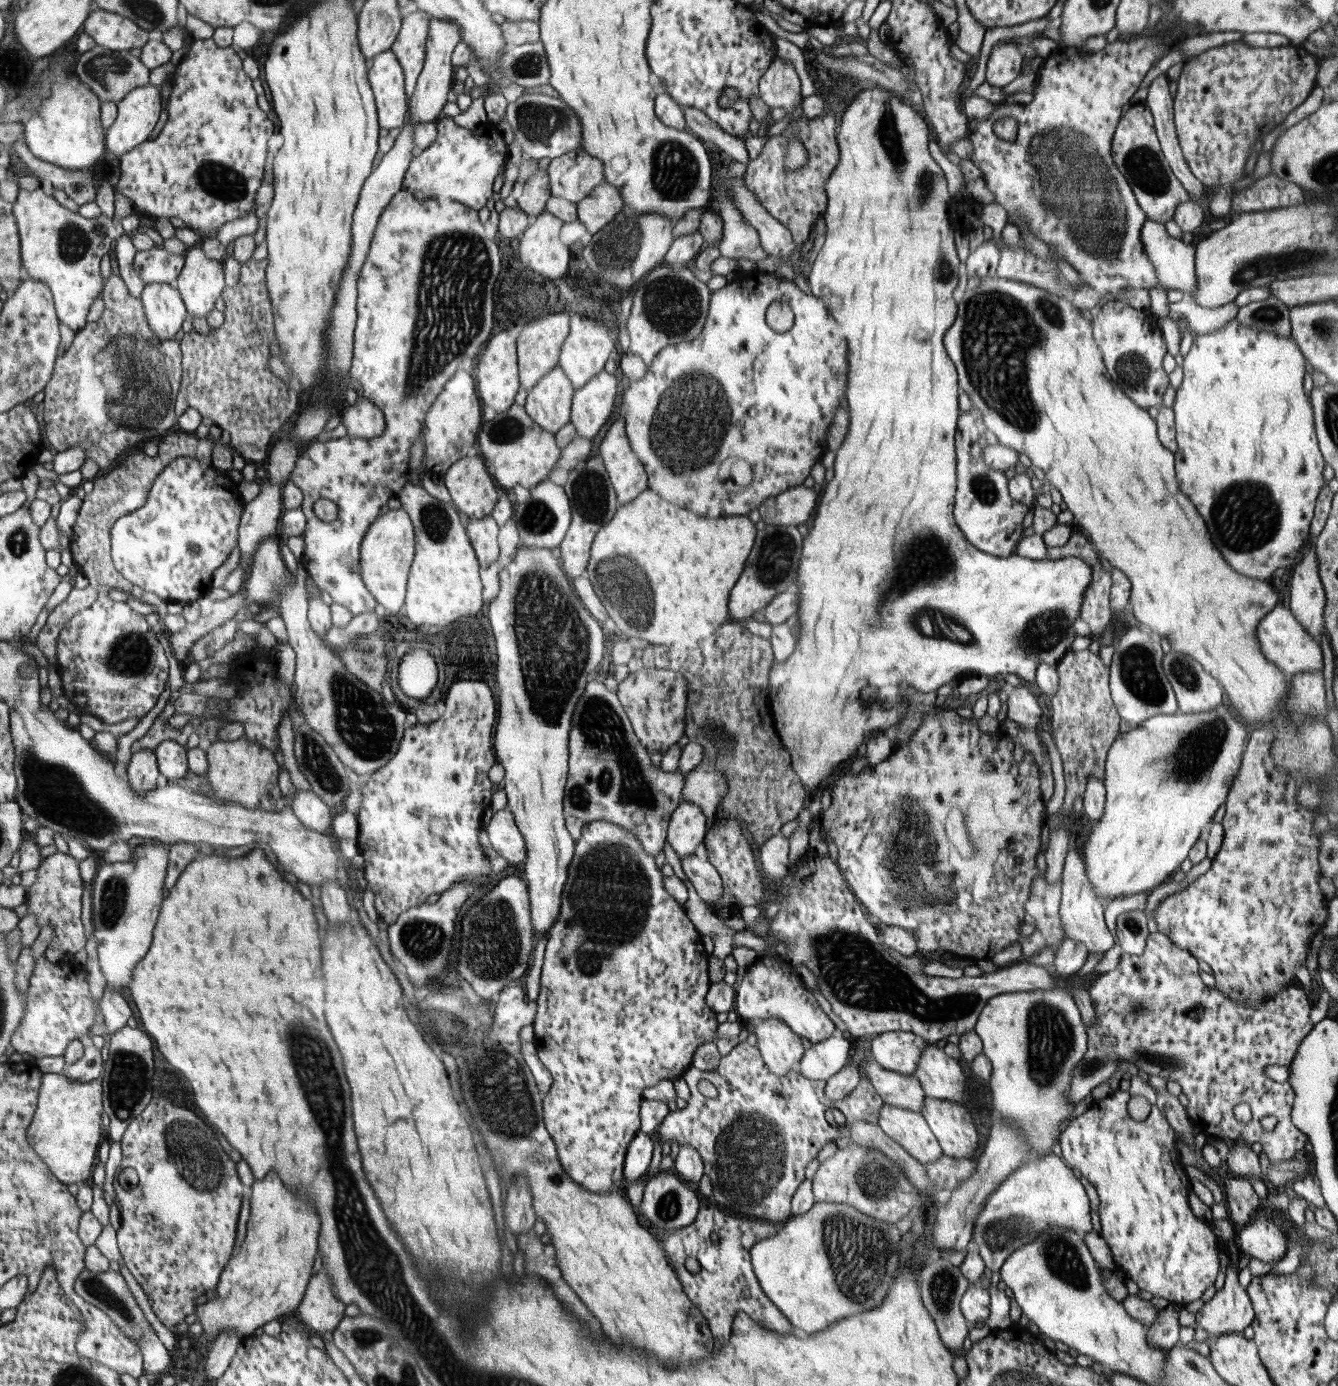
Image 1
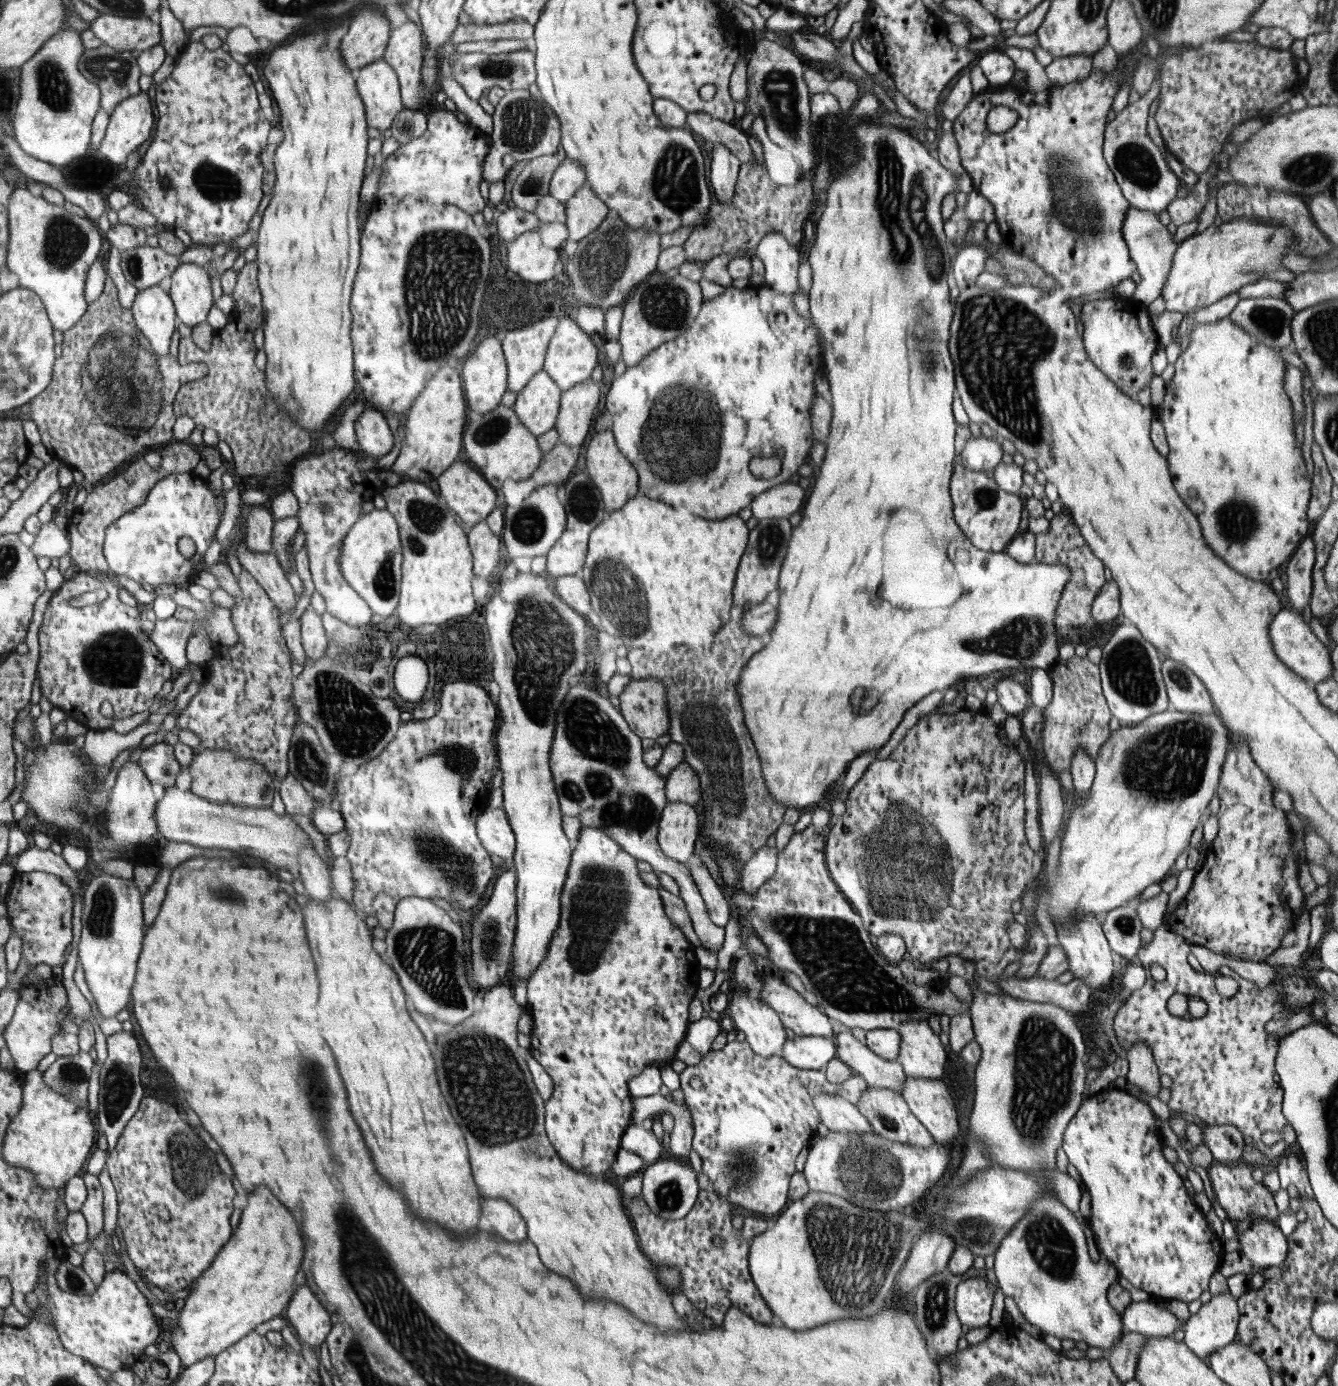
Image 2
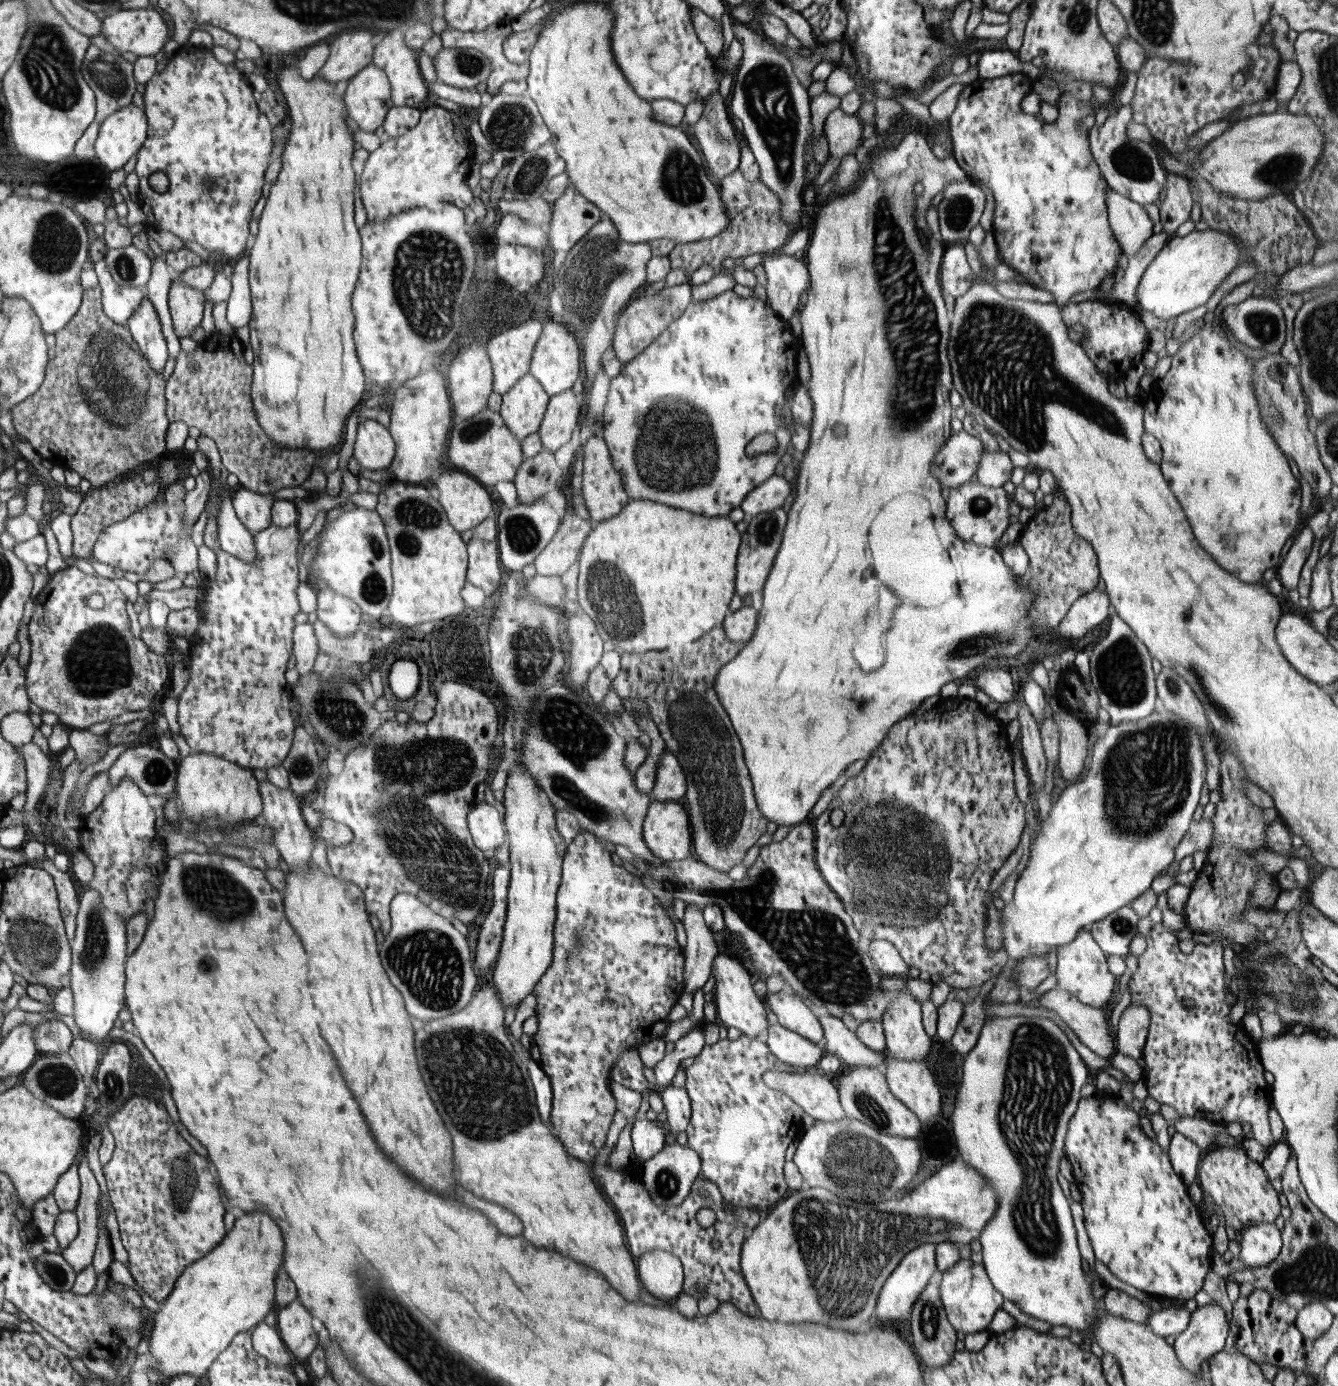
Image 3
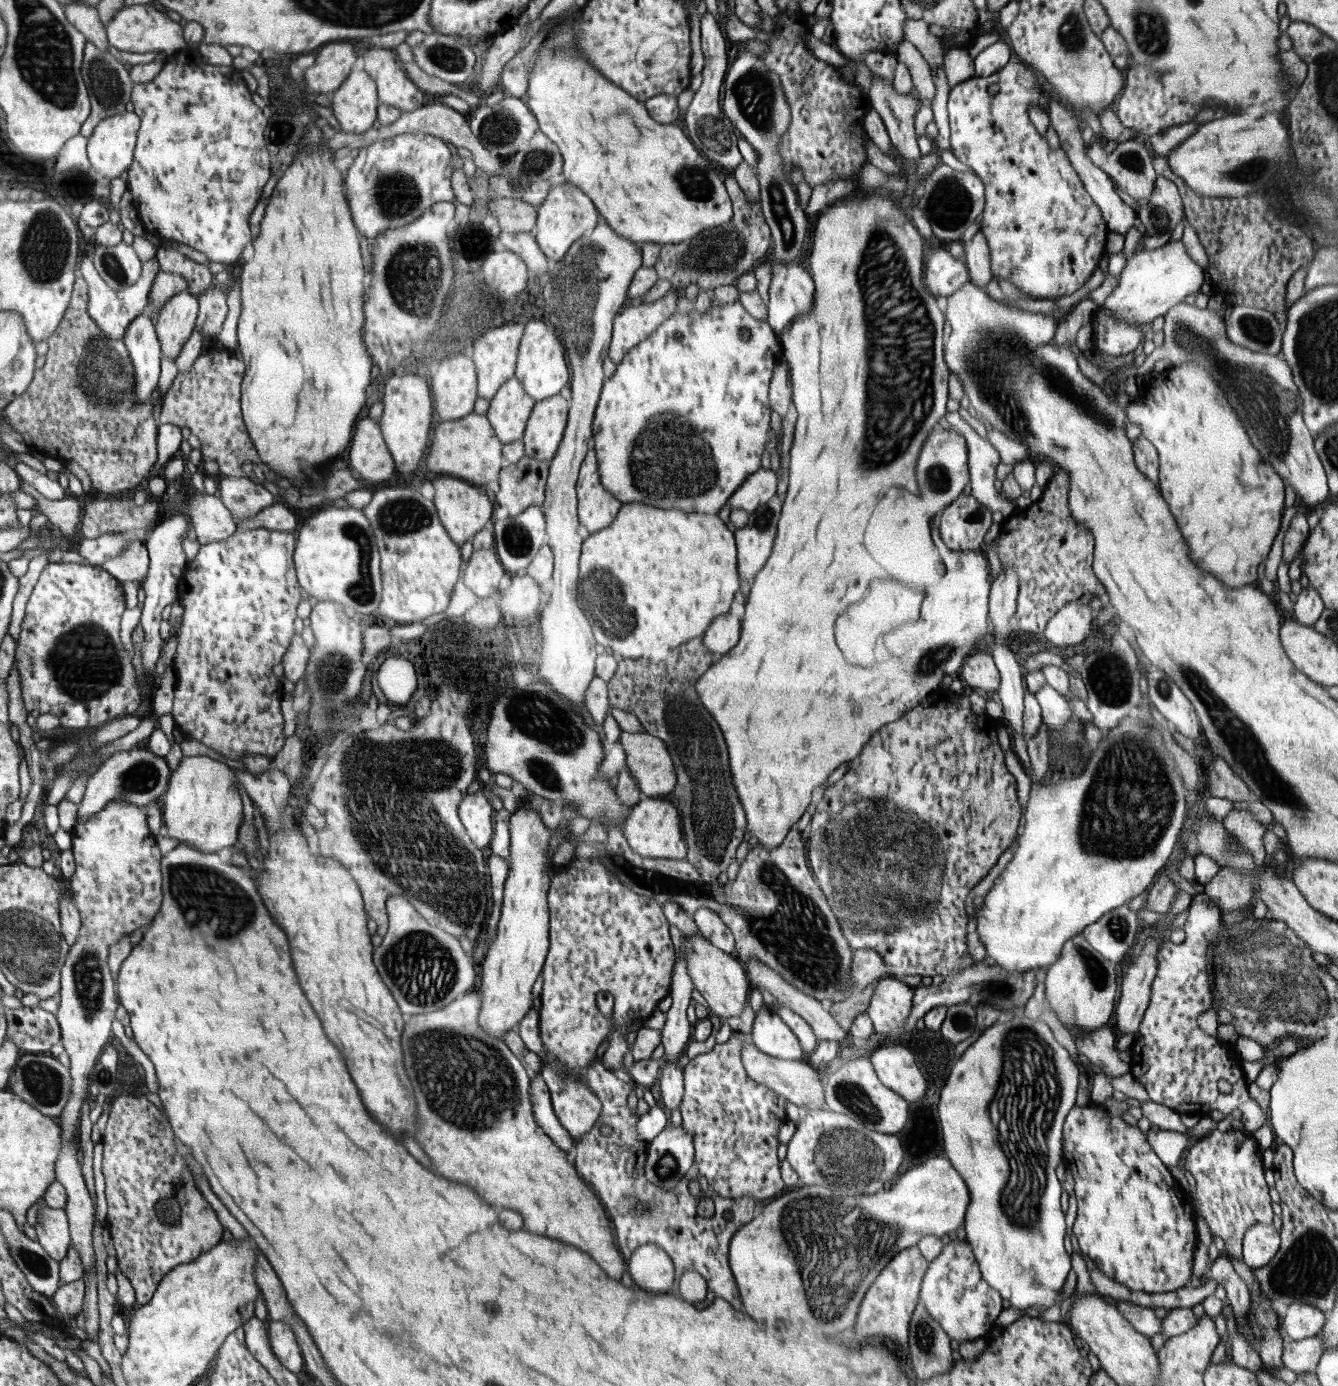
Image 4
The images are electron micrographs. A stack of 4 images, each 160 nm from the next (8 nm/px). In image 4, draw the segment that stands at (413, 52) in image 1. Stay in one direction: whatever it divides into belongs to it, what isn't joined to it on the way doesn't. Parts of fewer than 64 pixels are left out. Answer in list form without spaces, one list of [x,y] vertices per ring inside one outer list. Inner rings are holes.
[[[370,46],[363,57],[364,70],[377,82],[379,102],[408,113],[424,104],[424,92],[408,76],[396,54],[384,47]]]

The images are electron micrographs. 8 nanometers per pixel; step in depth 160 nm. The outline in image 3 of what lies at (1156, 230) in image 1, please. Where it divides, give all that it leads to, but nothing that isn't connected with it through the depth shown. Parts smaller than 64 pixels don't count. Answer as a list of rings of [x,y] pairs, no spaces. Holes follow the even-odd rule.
[[[1107,188],[1107,211],[1111,229],[1120,248],[1134,256],[1154,234],[1154,223],[1143,205]]]

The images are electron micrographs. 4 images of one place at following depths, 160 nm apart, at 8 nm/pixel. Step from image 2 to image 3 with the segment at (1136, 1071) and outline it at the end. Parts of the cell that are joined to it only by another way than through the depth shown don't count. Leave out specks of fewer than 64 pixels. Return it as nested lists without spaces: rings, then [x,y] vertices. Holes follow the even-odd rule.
[[[1132,1002],[1120,1016],[1114,1038],[1116,1052],[1130,1056],[1136,1061],[1142,1059],[1150,1021],[1149,1010]]]

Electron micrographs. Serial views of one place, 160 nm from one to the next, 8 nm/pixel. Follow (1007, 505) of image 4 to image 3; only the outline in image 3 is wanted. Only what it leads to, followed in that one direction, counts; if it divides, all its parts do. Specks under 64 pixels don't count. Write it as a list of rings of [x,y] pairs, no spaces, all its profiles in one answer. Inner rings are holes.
[[[985,450],[976,474],[978,475],[978,481],[985,485],[989,487],[1002,487],[1010,480],[1012,470],[1014,470],[1014,466],[1008,453]]]

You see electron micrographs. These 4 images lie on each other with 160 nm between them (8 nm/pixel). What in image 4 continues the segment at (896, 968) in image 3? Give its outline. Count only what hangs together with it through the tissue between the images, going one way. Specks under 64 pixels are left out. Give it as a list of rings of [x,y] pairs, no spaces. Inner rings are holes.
[[[855,949],[851,977],[853,990],[863,990],[868,984],[888,976],[887,964],[876,949]]]

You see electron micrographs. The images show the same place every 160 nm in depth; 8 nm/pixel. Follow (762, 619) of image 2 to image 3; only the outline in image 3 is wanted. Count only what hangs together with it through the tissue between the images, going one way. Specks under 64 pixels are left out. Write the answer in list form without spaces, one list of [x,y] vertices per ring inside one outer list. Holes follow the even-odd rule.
[[[754,594],[754,606],[743,606],[727,615],[722,628],[732,642],[744,644],[751,639],[756,632],[760,606],[762,606],[762,596]]]

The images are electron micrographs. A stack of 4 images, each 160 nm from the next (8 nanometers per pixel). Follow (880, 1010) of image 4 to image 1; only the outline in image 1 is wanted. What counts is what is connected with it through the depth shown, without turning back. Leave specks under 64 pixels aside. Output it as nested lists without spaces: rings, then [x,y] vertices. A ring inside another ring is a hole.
[[[927,1042],[927,1046],[924,1047],[921,1053],[922,1056],[920,1056],[920,1061],[916,1065],[914,1076],[920,1081],[925,1096],[936,1100],[951,1100],[952,1102],[962,1103],[966,1076],[964,1076],[958,1061],[946,1055],[943,1049],[937,1047],[934,1042]]]

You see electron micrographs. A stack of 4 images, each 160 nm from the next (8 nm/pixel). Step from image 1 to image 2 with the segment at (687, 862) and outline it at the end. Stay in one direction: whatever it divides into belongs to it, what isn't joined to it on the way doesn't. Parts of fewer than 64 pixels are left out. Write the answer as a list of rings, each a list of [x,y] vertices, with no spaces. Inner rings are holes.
[[[698,862],[696,866],[692,866],[691,875],[699,888],[699,893],[702,895],[712,923],[718,927],[727,926],[732,918],[732,911],[726,893],[712,879],[704,863]]]

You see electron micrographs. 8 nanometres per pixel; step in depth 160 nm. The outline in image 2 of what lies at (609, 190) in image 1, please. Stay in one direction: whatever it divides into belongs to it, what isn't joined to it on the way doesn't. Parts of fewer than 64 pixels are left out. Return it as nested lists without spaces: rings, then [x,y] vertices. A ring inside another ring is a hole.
[[[585,183],[576,194],[565,202],[567,209],[567,228],[569,230],[568,241],[581,241],[585,236],[597,230],[607,218],[610,208]]]

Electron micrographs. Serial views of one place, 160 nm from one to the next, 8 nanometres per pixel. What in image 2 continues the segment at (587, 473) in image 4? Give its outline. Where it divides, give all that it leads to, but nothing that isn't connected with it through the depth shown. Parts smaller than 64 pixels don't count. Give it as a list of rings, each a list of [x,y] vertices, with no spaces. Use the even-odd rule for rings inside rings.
[[[612,428],[598,431],[590,440],[586,450],[585,470],[588,471],[591,479],[600,489],[605,507],[608,508],[609,512],[626,506],[640,492],[639,472],[636,470],[635,465],[624,456],[624,452],[620,451]]]

